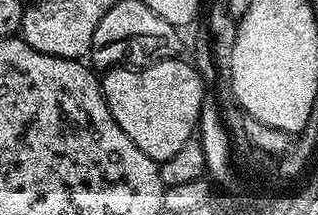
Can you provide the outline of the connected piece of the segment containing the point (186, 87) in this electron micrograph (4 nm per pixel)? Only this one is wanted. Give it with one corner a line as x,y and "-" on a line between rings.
183,57
166,59
148,67
112,67
102,76
101,82
113,121
125,129
129,141
149,158
162,161
173,157
173,153
196,134
205,88
202,77

